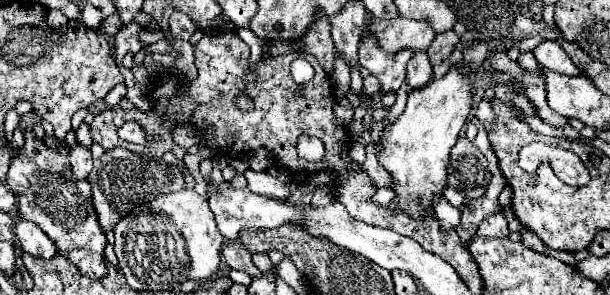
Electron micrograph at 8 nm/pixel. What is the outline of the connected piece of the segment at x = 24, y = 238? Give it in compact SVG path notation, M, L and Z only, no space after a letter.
M16 222L16 238L20 242L20 248L26 254L32 254L36 258L50 260L56 256L56 244L34 224L34 222Z

